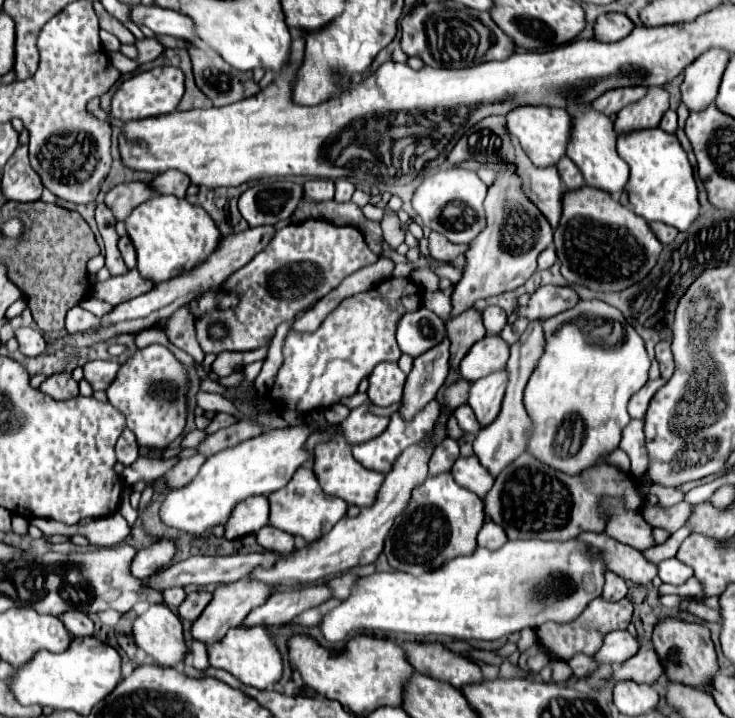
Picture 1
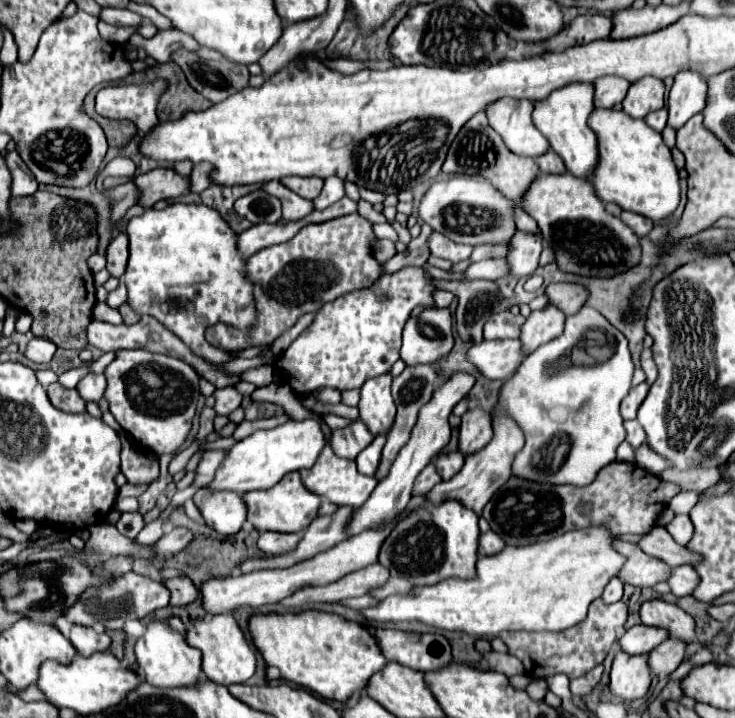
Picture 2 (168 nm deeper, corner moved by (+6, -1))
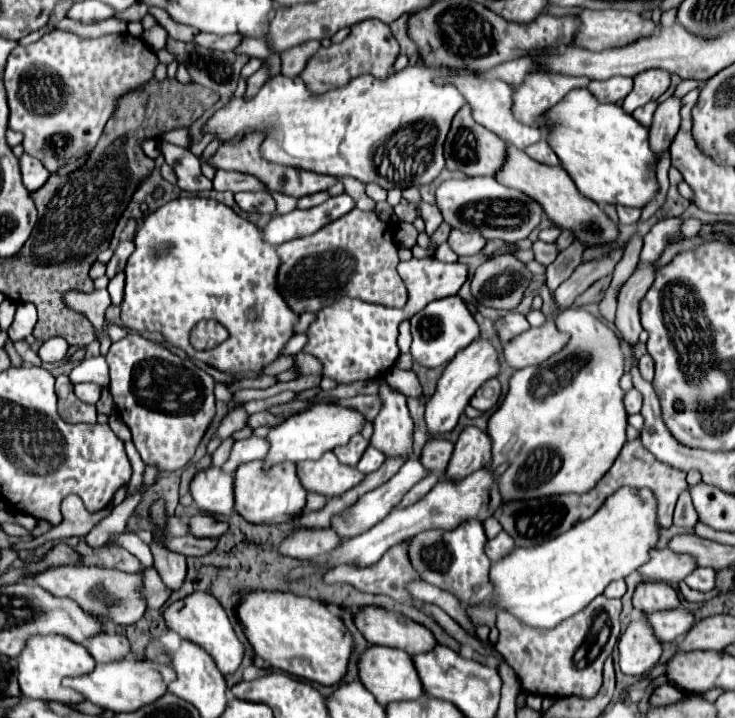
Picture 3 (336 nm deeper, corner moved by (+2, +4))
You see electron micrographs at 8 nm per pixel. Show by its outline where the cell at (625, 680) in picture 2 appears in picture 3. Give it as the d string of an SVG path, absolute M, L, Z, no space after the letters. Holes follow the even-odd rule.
M642 616L640 620L632 620L626 632L620 636L618 650L622 672L630 676L644 676L660 660L662 644L646 616Z

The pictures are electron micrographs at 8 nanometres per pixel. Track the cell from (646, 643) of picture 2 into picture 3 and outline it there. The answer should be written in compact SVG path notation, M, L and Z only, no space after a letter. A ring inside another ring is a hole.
M676 608L676 610L662 610L662 612L652 612L648 616L652 622L652 628L656 636L662 642L674 642L678 638L684 638L684 634L694 626L694 614L686 608Z

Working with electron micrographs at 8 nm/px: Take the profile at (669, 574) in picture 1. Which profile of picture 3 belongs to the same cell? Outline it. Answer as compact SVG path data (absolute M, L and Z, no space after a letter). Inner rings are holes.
M698 568L684 582L694 590L708 592L716 586L716 570L714 568Z

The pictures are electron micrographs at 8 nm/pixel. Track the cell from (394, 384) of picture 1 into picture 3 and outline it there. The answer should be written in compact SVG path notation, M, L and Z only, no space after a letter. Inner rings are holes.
M384 384L378 392L384 406L374 418L374 436L372 446L378 448L386 458L410 458L412 456L412 432L414 422L410 418L406 398L400 392L394 392Z

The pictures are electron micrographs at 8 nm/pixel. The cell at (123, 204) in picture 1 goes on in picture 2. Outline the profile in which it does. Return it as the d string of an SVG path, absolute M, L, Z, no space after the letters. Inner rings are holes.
M164 167L138 175L132 181L140 193L138 205L142 205L144 209L154 207L154 203L158 203L160 199L180 197L190 187L190 181L182 179L172 169L164 169Z

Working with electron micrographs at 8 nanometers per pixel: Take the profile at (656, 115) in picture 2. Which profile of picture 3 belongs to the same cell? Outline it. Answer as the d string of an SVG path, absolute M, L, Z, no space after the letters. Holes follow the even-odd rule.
M648 102L648 104L644 104L644 106L640 106L640 108L636 108L634 112L632 112L632 116L642 124L642 126L650 126L650 122L652 122L652 114L654 114L654 110L656 110L656 102Z

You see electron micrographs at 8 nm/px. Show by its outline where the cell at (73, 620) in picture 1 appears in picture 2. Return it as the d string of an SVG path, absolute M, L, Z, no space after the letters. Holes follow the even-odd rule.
M72 625L68 639L80 655L108 651L108 647L110 647L110 637L106 633L96 633L96 629L84 627L84 625Z

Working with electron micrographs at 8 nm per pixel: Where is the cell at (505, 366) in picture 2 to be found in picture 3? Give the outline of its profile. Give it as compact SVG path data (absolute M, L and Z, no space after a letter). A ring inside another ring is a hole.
M550 320L540 328L530 328L520 338L514 338L510 344L504 346L506 362L520 370L526 366L538 366L556 352L564 348L568 342L568 334L560 332L556 324Z

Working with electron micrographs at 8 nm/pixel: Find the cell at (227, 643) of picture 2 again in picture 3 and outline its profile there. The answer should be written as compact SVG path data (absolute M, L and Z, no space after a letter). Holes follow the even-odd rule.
M192 592L188 596L172 602L162 612L162 618L164 618L168 630L174 630L180 638L196 642L202 650L206 650L214 658L214 662L216 662L216 666L218 666L218 670L222 674L230 674L240 666L242 656L244 656L244 646L236 638L224 608L220 606L220 602L212 594L208 594L208 592Z

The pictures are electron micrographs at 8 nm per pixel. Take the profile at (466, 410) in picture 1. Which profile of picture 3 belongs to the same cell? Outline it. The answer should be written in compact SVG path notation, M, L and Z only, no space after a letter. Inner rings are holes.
M488 380L485 382L474 394L472 398L472 406L478 408L478 410L490 410L492 406L498 404L500 400L500 394L502 394L502 388L500 388L500 382L498 380Z

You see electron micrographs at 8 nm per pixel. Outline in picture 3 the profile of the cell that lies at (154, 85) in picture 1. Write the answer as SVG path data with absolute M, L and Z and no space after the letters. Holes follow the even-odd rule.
M182 128L182 130L172 130L172 132L168 132L168 134L162 134L162 140L172 142L172 144L182 146L182 148L190 148L192 136L190 136L190 130L188 130L188 128Z

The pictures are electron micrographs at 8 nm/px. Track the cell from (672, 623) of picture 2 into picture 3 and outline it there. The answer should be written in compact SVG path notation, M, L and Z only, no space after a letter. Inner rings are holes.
M640 582L634 590L632 604L636 610L670 610L680 606L678 590L664 582Z

